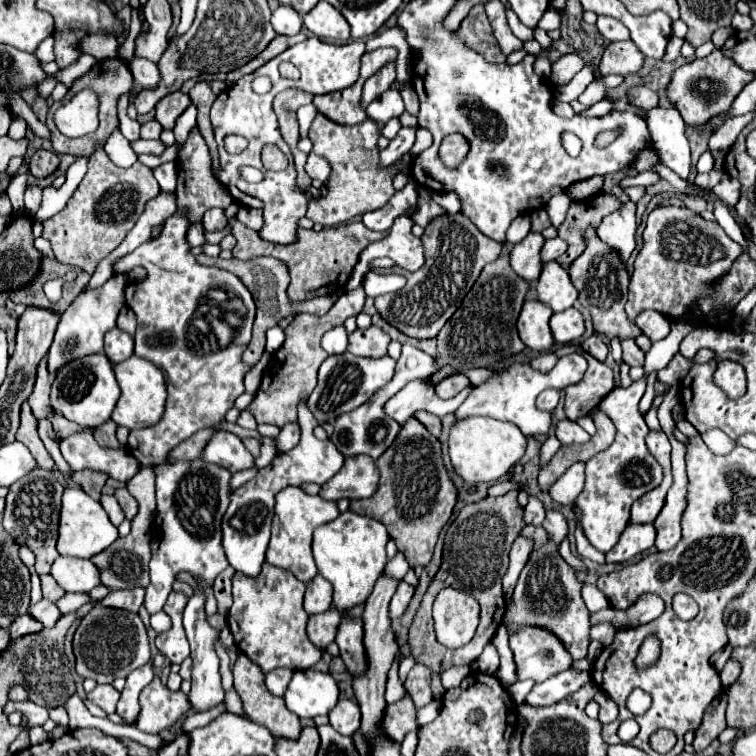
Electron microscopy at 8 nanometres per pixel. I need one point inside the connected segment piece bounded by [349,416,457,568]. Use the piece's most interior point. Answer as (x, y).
(415, 498)

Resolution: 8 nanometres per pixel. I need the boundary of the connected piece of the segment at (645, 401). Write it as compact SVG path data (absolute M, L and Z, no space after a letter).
M657 371L649 374L646 392L639 403L639 410L643 415L646 415L647 412L649 412L649 408L652 408L653 399L655 397L654 383L656 381L656 375Z

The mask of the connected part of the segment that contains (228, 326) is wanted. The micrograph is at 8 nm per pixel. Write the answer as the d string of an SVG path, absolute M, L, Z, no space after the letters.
M175 212L163 224L159 238L153 238L142 244L131 254L115 262L115 272L129 272L135 266L147 270L147 278L141 282L131 282L125 288L127 306L137 316L135 332L135 354L153 362L167 378L167 406L165 416L159 424L145 430L131 430L129 434L129 452L139 460L141 468L153 468L165 460L165 456L183 440L193 436L201 428L209 428L225 418L225 412L233 406L235 398L243 394L243 376L249 370L241 362L241 354L251 340L251 326L255 318L255 302L245 284L231 272L219 270L215 266L201 266L189 254L189 244L185 240L189 222L181 212Z

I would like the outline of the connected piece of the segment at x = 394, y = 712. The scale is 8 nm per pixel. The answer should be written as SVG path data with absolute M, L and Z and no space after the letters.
M405 696L401 702L387 706L385 718L383 718L383 728L385 728L385 734L395 742L403 742L405 734L417 728L415 706L409 696Z

